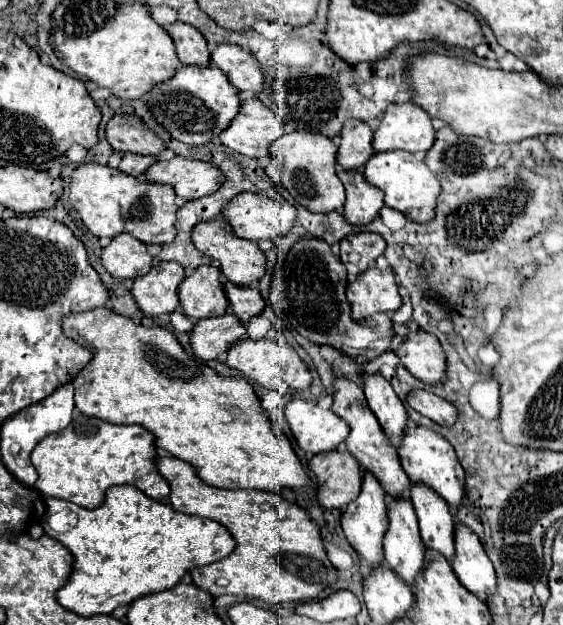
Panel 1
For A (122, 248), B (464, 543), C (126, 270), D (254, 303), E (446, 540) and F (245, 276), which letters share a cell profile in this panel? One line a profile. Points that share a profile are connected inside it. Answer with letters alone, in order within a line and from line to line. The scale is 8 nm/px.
A C
B
D
E
F

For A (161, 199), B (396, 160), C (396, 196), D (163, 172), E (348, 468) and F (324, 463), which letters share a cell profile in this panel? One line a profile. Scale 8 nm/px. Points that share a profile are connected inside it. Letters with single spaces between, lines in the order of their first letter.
A
B C
D
E F

